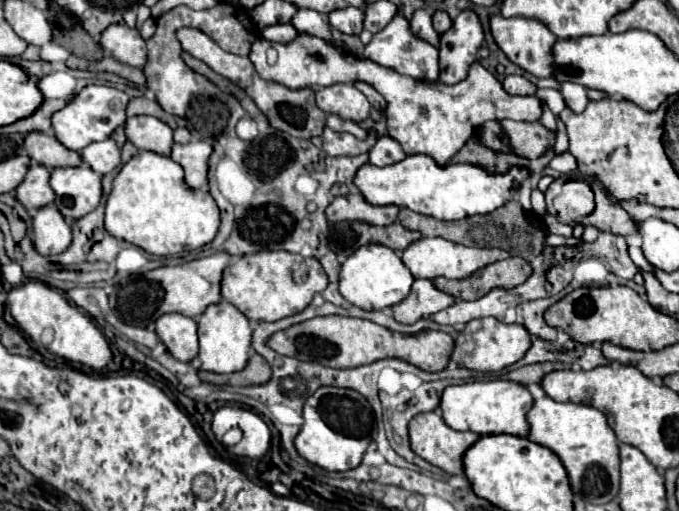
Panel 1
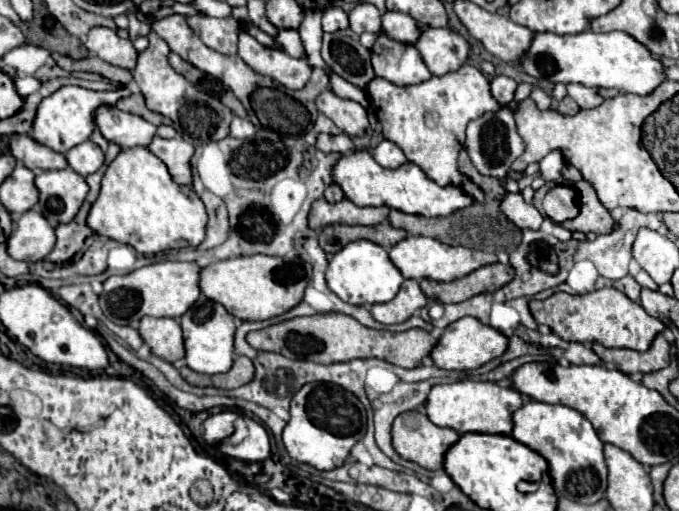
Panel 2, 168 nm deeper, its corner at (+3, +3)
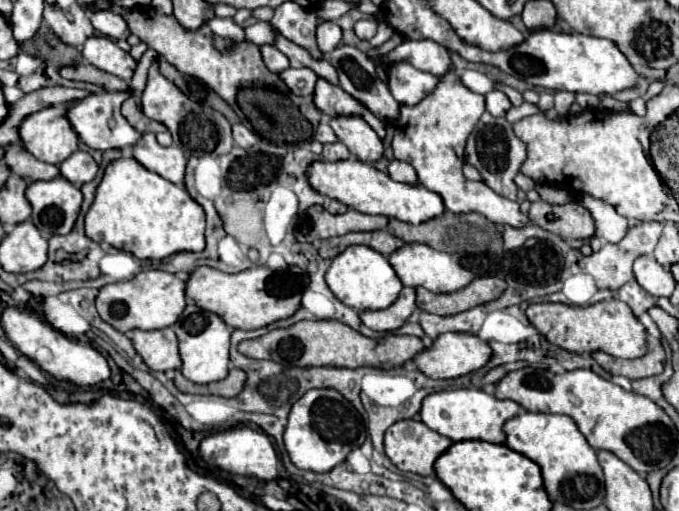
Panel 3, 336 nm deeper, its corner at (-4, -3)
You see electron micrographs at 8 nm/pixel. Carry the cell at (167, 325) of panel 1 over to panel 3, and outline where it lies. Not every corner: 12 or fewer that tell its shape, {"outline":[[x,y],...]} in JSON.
{"outline":[[171,328],[131,330],[151,370],[179,370],[179,340]]}

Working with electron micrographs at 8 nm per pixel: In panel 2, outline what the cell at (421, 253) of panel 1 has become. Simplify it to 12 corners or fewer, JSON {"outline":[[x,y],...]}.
{"outline":[[406,236],[388,254],[402,276],[452,282],[486,252]]}

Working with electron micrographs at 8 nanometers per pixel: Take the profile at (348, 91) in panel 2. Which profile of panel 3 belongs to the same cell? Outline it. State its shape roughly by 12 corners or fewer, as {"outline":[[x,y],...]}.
{"outline":[[295,2],[275,8],[271,26],[323,60],[315,40],[319,18]]}

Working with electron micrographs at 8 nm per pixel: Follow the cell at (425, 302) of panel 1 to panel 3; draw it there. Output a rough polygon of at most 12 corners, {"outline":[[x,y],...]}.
{"outline":[[405,286],[385,310],[361,312],[371,330],[401,328],[417,310],[415,288]]}

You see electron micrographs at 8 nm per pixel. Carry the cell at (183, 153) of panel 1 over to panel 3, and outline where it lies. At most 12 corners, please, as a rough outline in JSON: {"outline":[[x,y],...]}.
{"outline":[[147,132],[133,156],[173,184],[185,184],[187,154]]}

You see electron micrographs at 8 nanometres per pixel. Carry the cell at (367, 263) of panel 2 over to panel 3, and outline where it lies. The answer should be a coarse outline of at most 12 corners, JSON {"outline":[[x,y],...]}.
{"outline":[[351,246],[325,280],[359,312],[389,308],[403,288],[389,260]]}

